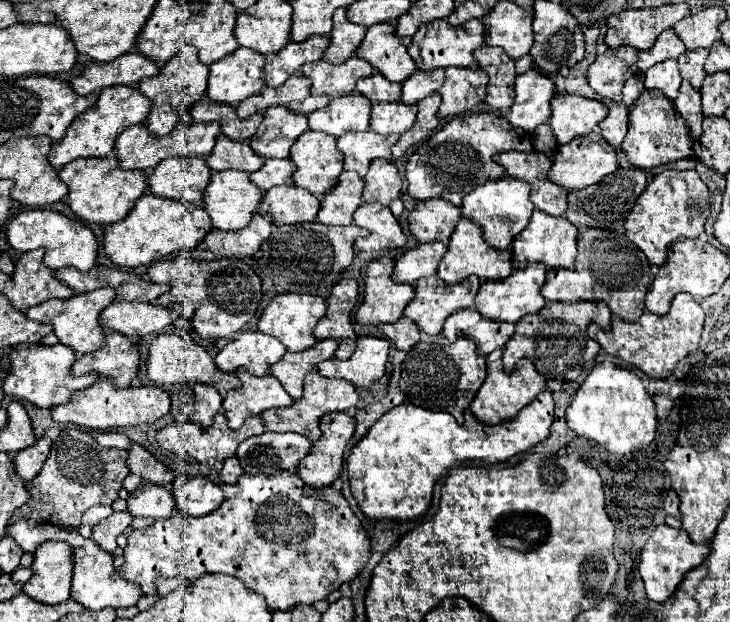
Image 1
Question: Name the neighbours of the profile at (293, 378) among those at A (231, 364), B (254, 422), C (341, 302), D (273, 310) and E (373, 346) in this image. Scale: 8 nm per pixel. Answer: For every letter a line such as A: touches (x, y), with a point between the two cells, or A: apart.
A: touches (276, 361)
B: apart
C: touches (334, 339)
D: touches (303, 349)
E: touches (323, 361)

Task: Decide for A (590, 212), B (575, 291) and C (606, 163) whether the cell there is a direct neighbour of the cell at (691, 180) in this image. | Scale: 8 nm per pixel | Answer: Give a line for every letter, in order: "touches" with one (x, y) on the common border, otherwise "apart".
A: touches (633, 205)
B: touches (638, 247)
C: apart

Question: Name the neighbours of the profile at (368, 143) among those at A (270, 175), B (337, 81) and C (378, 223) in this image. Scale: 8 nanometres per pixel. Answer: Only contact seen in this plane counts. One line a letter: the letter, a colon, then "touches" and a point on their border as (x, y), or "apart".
A: apart
B: apart
C: apart

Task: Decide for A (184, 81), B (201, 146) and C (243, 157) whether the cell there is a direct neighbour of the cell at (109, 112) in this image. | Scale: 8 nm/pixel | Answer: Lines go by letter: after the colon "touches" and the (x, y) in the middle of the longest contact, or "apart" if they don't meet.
A: touches (146, 97)
B: touches (122, 132)
C: apart

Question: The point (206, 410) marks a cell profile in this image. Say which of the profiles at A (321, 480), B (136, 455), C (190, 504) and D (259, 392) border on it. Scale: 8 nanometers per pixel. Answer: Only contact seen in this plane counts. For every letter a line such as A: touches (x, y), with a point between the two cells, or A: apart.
A: apart
B: apart
C: apart
D: touches (222, 405)

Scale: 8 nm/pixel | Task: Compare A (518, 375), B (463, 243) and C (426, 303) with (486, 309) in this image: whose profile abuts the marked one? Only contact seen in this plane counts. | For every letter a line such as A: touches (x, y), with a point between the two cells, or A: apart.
A: apart
B: touches (499, 279)
C: touches (475, 295)

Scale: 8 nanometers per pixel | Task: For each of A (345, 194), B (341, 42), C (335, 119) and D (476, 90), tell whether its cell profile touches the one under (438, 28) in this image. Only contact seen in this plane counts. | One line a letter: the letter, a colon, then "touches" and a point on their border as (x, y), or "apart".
A: apart
B: apart
C: apart
D: touches (461, 66)

